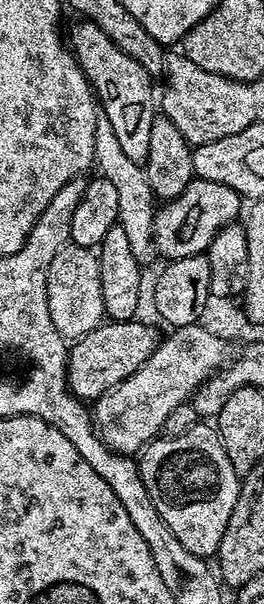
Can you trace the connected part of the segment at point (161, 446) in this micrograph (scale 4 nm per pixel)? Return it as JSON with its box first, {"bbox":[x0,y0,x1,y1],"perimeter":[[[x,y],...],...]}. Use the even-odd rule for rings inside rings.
{"bbox":[138,425,242,557],"perimeter":[[[197,425],[186,433],[171,437],[157,437],[143,448],[138,466],[140,476],[154,501],[154,509],[170,525],[170,533],[201,557],[212,557],[220,550],[222,535],[230,525],[234,505],[242,482],[220,440],[215,426]]]}

